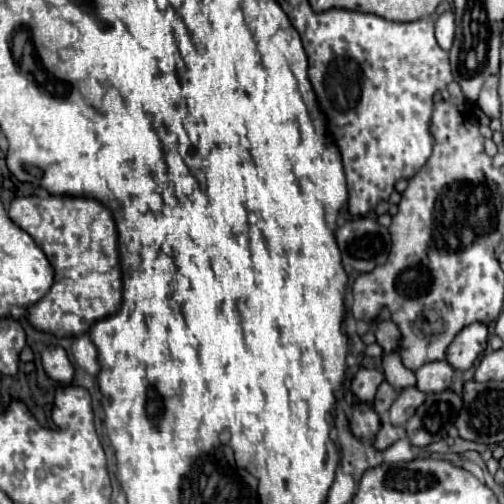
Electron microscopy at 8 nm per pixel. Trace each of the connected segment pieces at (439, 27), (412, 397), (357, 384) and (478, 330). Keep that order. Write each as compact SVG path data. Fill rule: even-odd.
M445 12L439 16L437 24L435 24L435 36L441 48L449 50L453 44L453 34L455 34L455 24L453 24L453 12Z
M403 388L399 392L399 398L395 400L393 408L389 410L389 422L393 426L405 426L407 420L415 414L415 410L425 402L427 394L423 394L417 388Z
M361 368L357 372L357 376L351 382L351 390L355 392L355 396L363 402L373 402L379 384L385 380L383 372L379 370L369 370L369 368Z
M473 322L465 326L453 340L447 352L449 364L455 370L469 370L473 362L485 352L487 348L487 326L483 322Z

